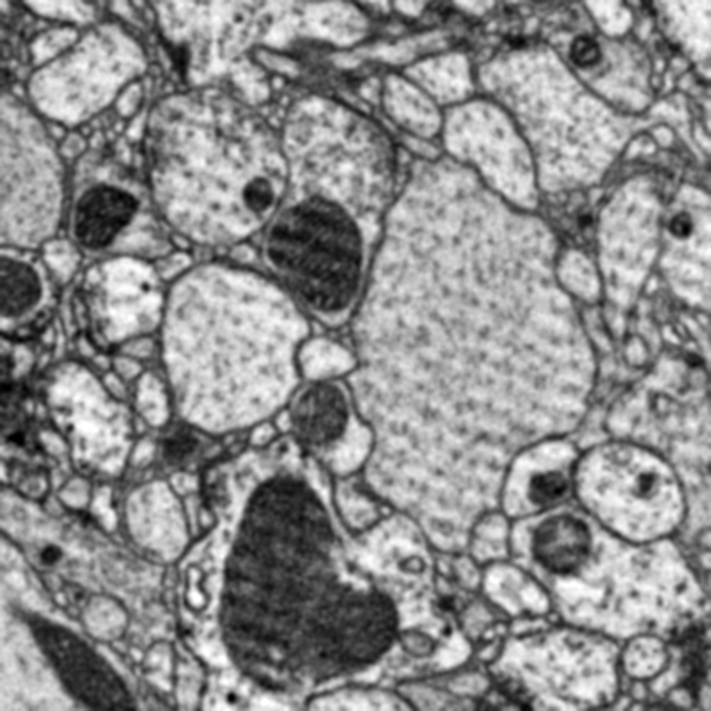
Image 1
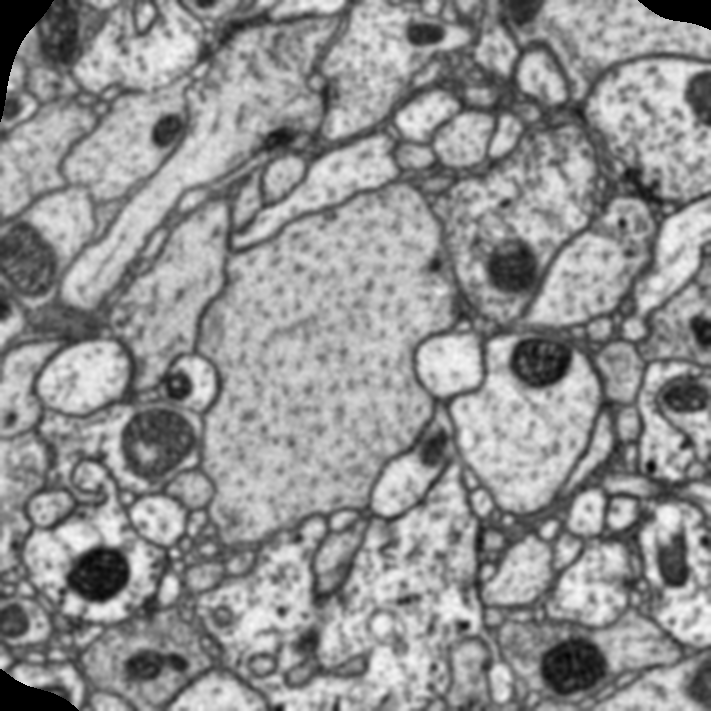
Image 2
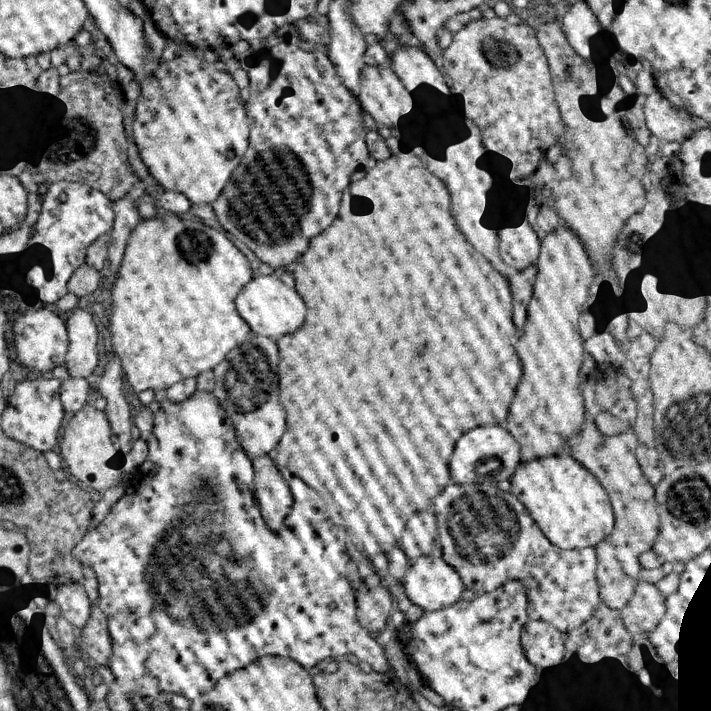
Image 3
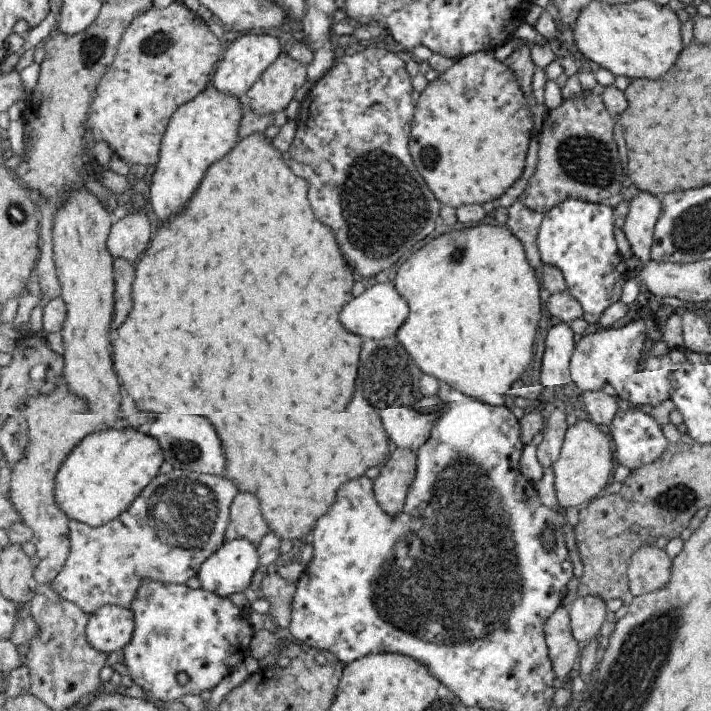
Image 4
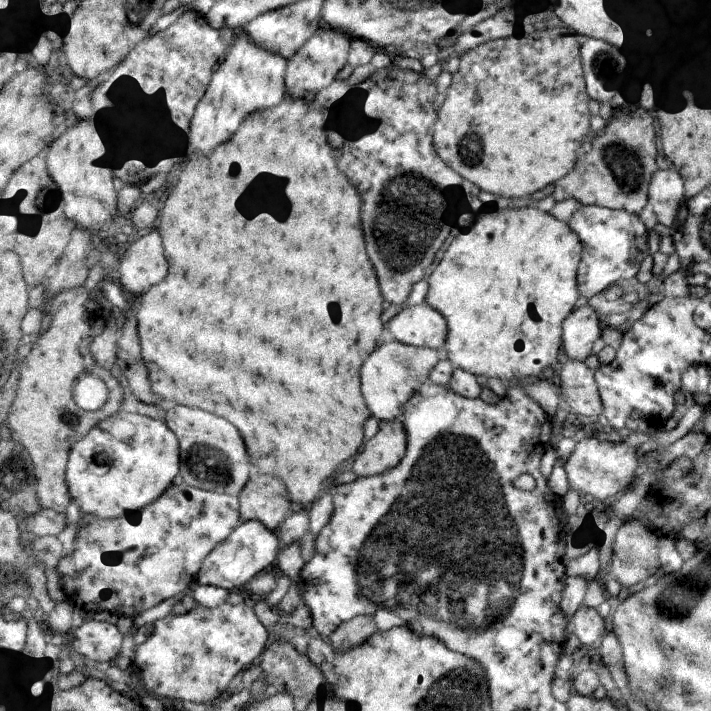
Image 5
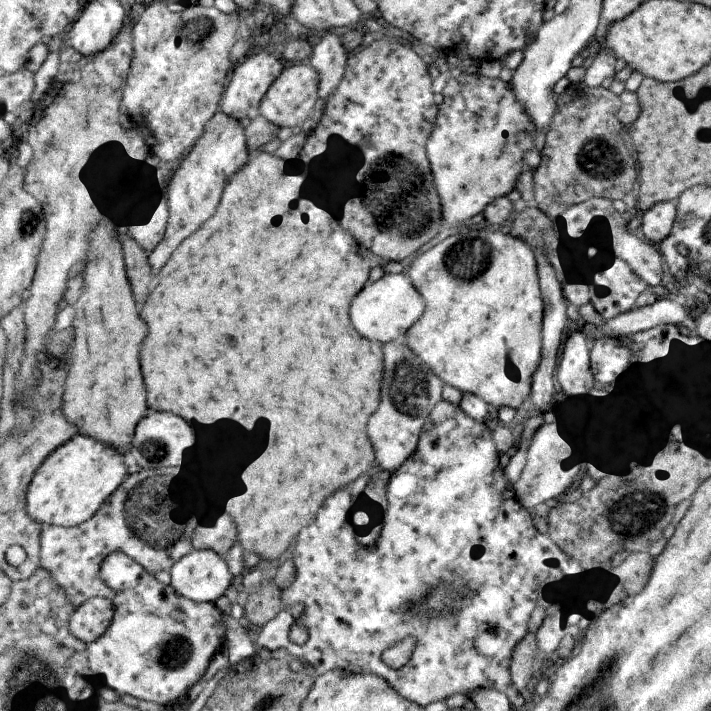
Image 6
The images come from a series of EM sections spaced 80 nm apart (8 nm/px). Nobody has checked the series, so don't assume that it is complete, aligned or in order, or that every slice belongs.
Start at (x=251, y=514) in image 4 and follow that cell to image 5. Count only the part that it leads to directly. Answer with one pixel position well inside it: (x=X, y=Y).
(x=265, y=499)

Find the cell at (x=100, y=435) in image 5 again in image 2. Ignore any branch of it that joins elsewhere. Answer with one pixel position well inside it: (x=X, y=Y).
(x=94, y=373)

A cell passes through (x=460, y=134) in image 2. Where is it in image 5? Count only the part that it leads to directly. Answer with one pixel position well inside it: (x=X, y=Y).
(x=314, y=67)

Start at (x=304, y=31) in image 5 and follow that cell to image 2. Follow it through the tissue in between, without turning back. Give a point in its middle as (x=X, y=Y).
(x=418, y=120)

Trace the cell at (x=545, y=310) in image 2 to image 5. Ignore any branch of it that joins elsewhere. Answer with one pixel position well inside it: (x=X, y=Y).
(x=513, y=122)

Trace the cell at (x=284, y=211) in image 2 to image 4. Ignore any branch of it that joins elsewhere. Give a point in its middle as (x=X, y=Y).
(x=202, y=132)

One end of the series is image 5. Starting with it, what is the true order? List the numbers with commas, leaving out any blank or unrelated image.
5, 1, 4, 3, 6, 2

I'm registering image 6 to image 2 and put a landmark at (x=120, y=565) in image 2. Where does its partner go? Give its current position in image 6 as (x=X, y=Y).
(x=181, y=636)

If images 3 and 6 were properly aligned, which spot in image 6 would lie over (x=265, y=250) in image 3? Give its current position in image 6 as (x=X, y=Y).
(x=399, y=253)

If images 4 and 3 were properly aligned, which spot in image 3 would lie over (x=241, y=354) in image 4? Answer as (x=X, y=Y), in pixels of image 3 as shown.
(x=398, y=361)

